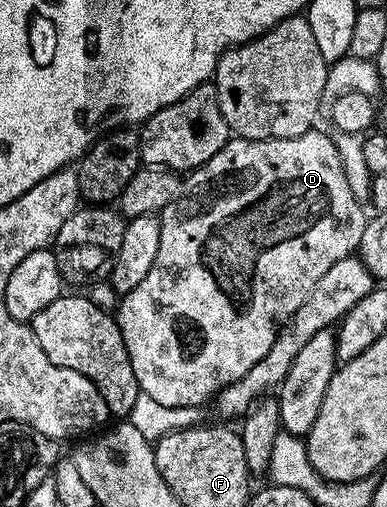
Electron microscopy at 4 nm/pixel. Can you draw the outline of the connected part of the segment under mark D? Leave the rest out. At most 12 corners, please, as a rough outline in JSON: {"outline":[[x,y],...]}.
{"outline":[[334,136],[227,141],[158,214],[119,330],[196,408],[368,218]]}

